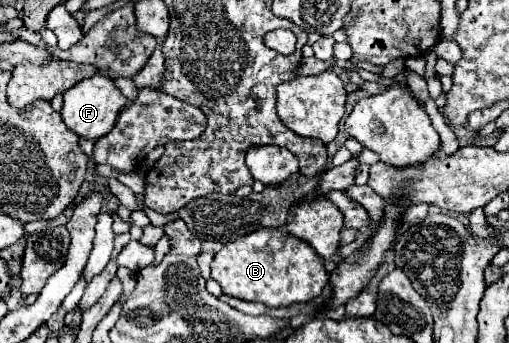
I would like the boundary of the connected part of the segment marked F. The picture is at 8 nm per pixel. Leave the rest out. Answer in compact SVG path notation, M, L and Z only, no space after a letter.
M100 73L80 81L76 87L68 89L62 97L64 97L64 105L62 105L60 115L66 123L66 127L72 129L82 139L98 139L98 137L106 135L114 127L118 111L128 103L128 99L116 89L114 81Z

